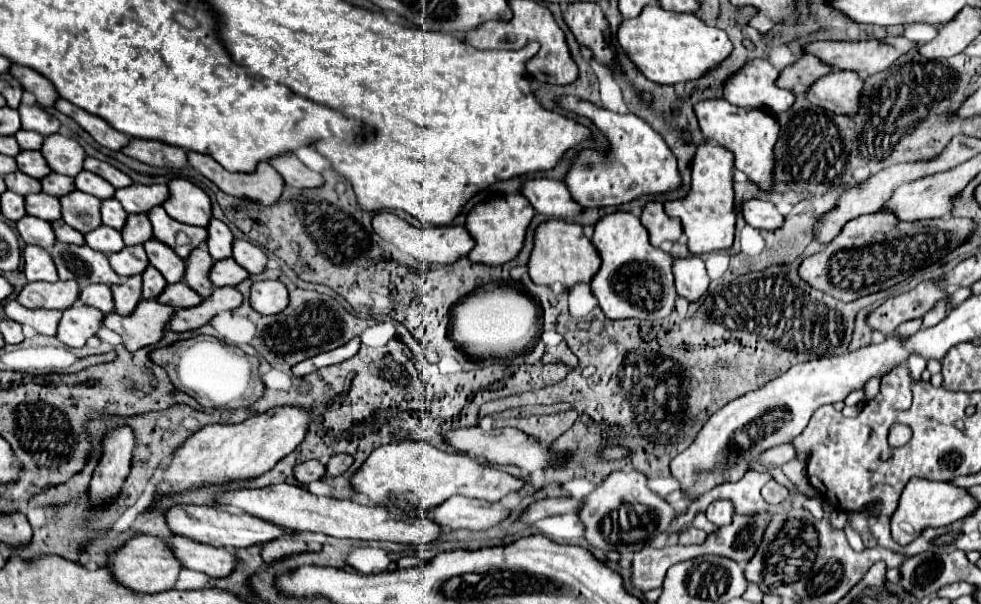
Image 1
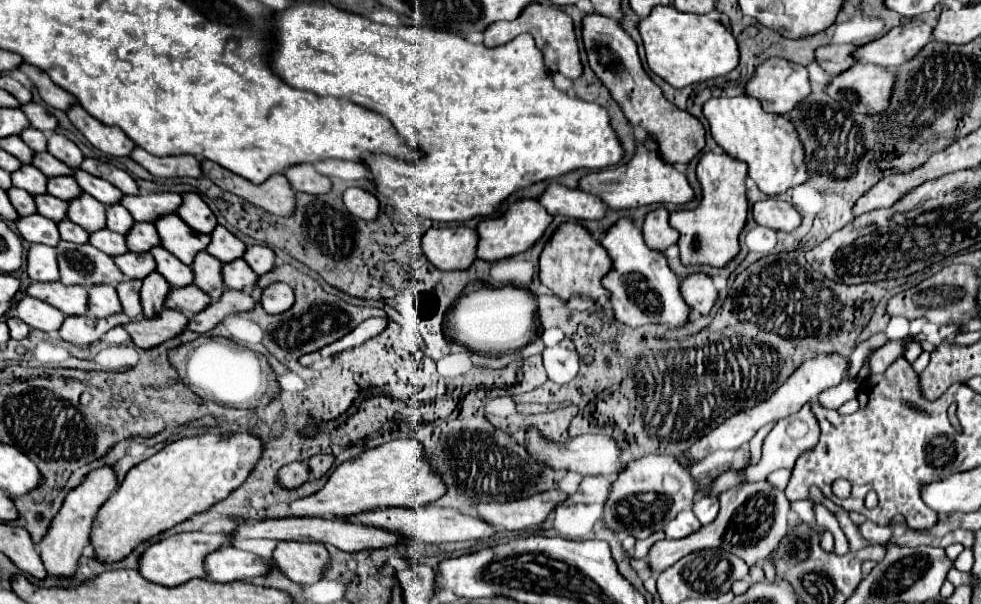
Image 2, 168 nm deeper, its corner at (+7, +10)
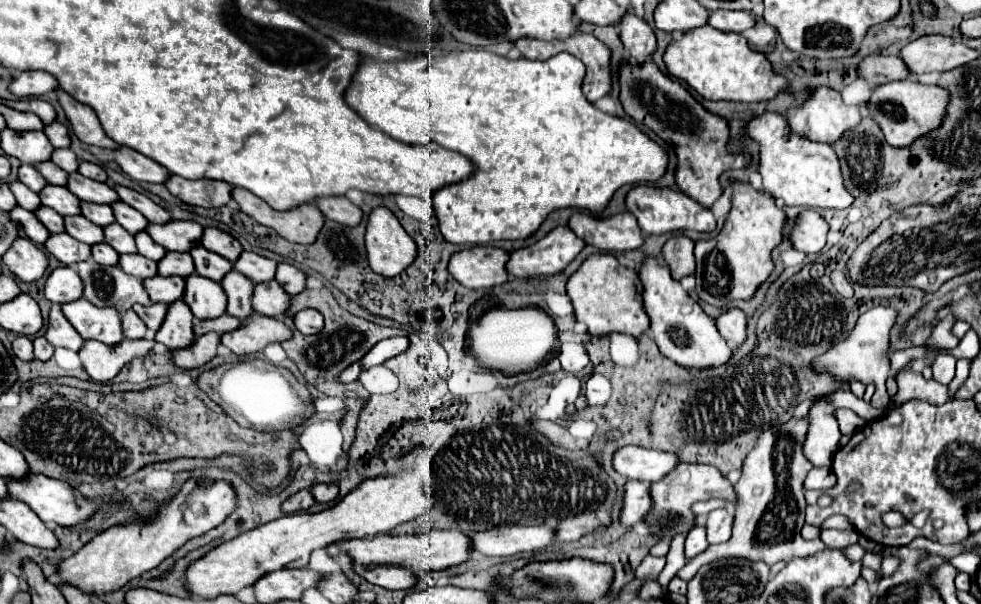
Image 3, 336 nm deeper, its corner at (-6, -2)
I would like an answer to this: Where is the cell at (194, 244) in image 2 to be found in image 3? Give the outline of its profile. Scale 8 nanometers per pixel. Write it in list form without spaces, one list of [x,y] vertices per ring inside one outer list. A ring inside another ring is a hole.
[[[195,245],[193,251],[189,251],[189,253],[195,261],[195,271],[201,277],[207,277],[211,281],[221,281],[223,275],[229,273],[233,267],[233,263],[229,263],[227,259],[221,259],[221,255],[217,255],[217,253],[205,251],[205,247],[201,247],[201,245]]]

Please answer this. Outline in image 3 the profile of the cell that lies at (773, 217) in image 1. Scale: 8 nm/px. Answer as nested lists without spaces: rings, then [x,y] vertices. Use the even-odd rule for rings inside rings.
[[[805,209],[797,215],[787,239],[795,249],[803,253],[819,253],[825,245],[827,231],[829,231],[829,225],[817,211]]]

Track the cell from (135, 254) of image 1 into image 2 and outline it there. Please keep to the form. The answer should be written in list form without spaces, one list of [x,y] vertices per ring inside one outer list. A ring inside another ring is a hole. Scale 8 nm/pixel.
[[[128,253],[128,255],[122,255],[122,257],[116,257],[114,259],[116,265],[120,267],[120,271],[128,277],[128,279],[146,279],[150,273],[156,271],[156,261],[154,257],[148,253],[148,255],[136,255],[136,253]]]

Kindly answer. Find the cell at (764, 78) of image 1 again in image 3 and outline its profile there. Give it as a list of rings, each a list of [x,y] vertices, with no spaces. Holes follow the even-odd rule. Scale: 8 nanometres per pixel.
[[[817,87],[809,91],[809,97],[805,99],[803,105],[791,107],[785,113],[785,121],[789,123],[789,129],[801,137],[807,137],[811,141],[821,141],[821,143],[833,143],[841,137],[843,131],[855,127],[859,123],[861,115],[857,107],[849,107],[843,103],[841,95],[829,87]]]

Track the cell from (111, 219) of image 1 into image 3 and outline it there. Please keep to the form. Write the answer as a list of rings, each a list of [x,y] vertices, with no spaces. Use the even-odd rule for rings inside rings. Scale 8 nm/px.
[[[139,231],[135,235],[135,243],[137,243],[137,253],[141,253],[143,257],[151,259],[151,261],[159,261],[165,255],[165,249],[157,243],[153,243],[153,239],[149,239],[149,235],[145,231]]]

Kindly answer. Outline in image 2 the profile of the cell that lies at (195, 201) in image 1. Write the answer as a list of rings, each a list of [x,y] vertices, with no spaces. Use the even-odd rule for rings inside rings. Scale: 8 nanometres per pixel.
[[[188,193],[188,195],[182,195],[182,197],[184,197],[184,203],[180,205],[178,217],[188,227],[192,227],[194,231],[204,233],[204,235],[212,235],[218,221],[216,221],[214,213],[210,211],[210,207],[196,193]]]

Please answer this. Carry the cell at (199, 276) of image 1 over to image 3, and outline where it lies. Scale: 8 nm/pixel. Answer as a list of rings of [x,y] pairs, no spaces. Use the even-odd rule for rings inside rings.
[[[231,271],[229,275],[225,275],[225,279],[221,279],[221,287],[227,295],[227,313],[229,315],[245,319],[253,313],[251,295],[253,295],[255,283],[251,279],[241,275],[239,271]]]

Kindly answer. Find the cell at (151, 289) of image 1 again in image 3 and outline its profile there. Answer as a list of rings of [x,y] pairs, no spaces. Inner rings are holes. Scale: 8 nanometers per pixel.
[[[177,299],[177,303],[169,305],[165,321],[155,335],[155,341],[167,345],[169,349],[189,347],[195,339],[191,327],[193,327],[193,313],[189,311],[189,307],[185,307],[183,299]]]

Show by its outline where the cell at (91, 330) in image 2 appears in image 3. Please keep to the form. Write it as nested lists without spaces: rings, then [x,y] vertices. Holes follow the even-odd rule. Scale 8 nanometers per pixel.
[[[87,339],[79,351],[81,363],[93,381],[105,383],[113,379],[123,365],[127,365],[133,357],[145,357],[153,349],[155,341],[149,339],[123,339],[121,343],[109,347],[105,343],[97,343]]]

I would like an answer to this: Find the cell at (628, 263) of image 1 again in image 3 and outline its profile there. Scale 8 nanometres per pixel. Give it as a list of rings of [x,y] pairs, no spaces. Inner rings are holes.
[[[645,257],[639,269],[639,279],[643,285],[643,307],[651,321],[649,333],[665,357],[693,369],[721,365],[731,359],[731,349],[715,329],[713,319],[707,317],[701,305],[669,275],[669,267],[659,265],[655,257]]]

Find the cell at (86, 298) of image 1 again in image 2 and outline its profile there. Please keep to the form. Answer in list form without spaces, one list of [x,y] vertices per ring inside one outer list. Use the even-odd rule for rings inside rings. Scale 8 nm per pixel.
[[[108,285],[92,287],[90,291],[90,301],[88,301],[88,315],[92,317],[110,317],[116,313],[122,313],[122,305],[118,301],[116,289]]]

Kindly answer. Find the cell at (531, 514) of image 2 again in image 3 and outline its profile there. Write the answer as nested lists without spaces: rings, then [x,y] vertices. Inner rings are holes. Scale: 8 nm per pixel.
[[[587,511],[581,515],[561,519],[555,527],[557,541],[577,541],[579,537],[587,535],[591,529],[597,529],[601,525],[609,525],[607,511]]]

